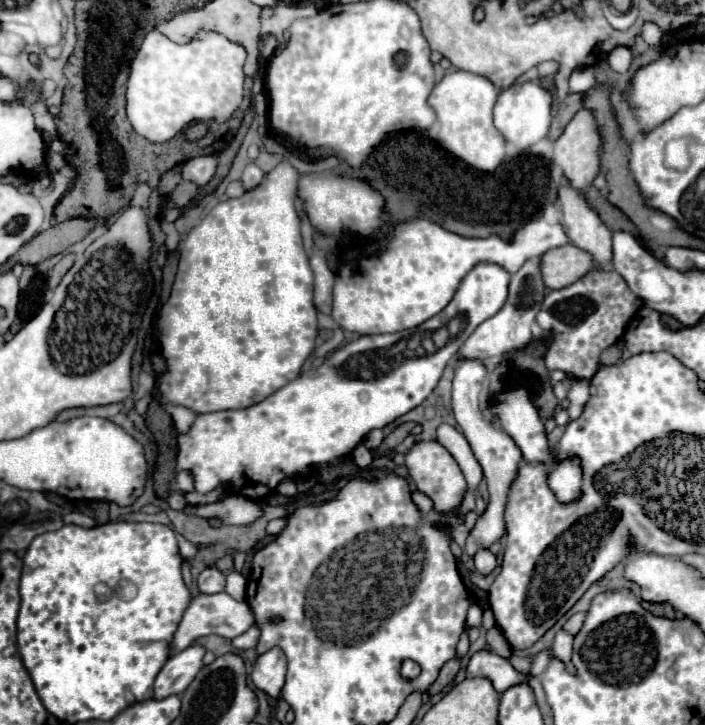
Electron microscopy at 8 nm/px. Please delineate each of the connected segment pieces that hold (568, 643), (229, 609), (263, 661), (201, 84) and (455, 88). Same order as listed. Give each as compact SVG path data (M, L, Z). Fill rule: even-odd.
M560 630L554 638L554 644L552 644L552 652L556 658L560 658L562 662L570 662L570 654L572 654L572 642L574 642L574 636L566 630Z
M218 592L218 594L198 594L190 606L184 612L184 618L170 642L170 650L172 652L182 652L184 648L188 648L196 638L200 636L208 636L208 634L218 634L222 638L236 638L240 634L244 634L250 626L254 624L254 614L250 610L250 606L246 602L238 602L232 596Z
M272 648L256 660L250 678L258 690L268 694L270 698L278 698L284 686L284 674L286 674L286 656L280 648Z
M200 30L188 44L176 44L176 42L164 38L160 32L148 32L140 50L136 52L136 56L132 60L130 78L128 78L128 86L126 86L126 100L128 100L126 114L128 114L132 128L146 140L166 142L192 122L228 120L242 102L244 60L246 60L244 46L236 44L216 32Z
M462 70L446 74L428 98L428 104L440 122L438 144L448 154L480 172L494 172L506 160L506 144L492 124L492 108L496 98L498 92L490 80Z

